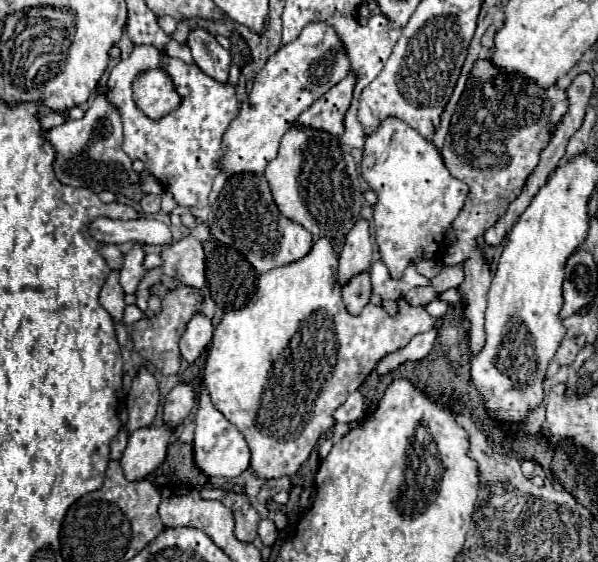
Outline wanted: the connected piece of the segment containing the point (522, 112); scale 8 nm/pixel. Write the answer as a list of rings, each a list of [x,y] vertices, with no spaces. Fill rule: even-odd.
[[[478,58],[452,114],[442,160],[450,174],[468,186],[468,196],[452,224],[456,244],[446,250],[442,262],[444,266],[460,266],[466,274],[460,290],[466,294],[466,318],[472,324],[472,354],[478,354],[486,340],[484,310],[488,286],[492,282],[492,272],[484,254],[480,254],[478,238],[504,216],[508,204],[522,192],[526,178],[538,166],[540,152],[550,142],[552,130],[556,130],[556,122],[564,116],[564,110],[568,110],[568,96],[558,84],[542,88],[522,76],[502,72],[492,58]]]

